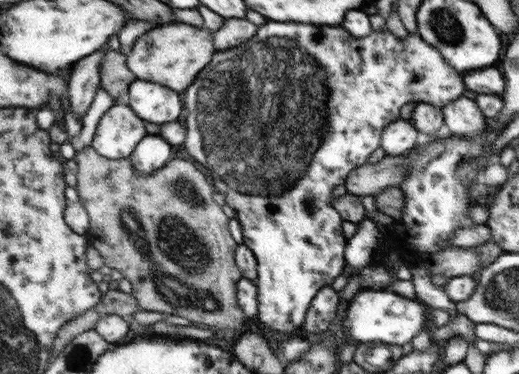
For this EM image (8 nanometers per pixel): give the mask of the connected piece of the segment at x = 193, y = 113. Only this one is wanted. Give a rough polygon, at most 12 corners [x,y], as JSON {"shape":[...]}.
{"shape":[[266,20],[181,91],[180,149],[302,328],[346,258],[330,191],[405,103],[466,88],[383,25]]}

